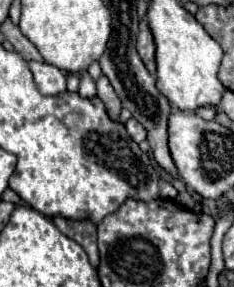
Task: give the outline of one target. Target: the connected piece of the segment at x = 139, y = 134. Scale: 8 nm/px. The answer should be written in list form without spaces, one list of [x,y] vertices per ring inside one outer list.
[[[129,119],[127,121],[127,131],[129,131],[129,135],[137,141],[137,143],[141,143],[145,137],[147,137],[147,131],[145,131],[145,127],[139,123],[139,121],[135,121],[135,119]]]

